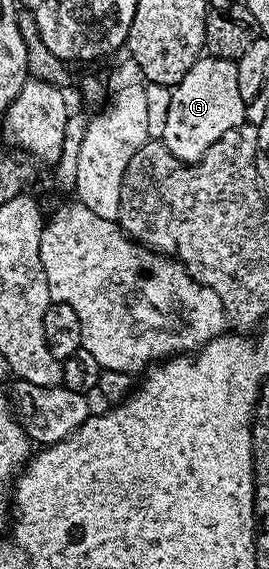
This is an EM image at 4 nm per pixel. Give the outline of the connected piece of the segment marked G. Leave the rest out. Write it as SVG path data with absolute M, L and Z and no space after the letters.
M202 55L181 78L181 82L170 89L167 100L167 113L163 116L163 133L161 139L177 159L183 164L195 164L221 138L228 130L233 130L233 126L244 123L245 101L241 98L241 90L237 90L237 66L234 60L217 58L216 56Z

